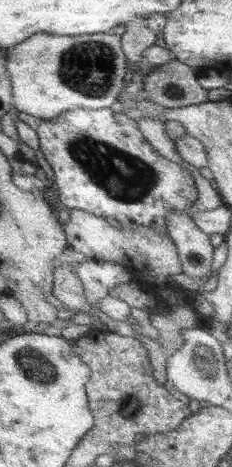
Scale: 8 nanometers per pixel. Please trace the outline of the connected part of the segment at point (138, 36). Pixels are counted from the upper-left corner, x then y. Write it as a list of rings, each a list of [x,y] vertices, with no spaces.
[[[140,18],[127,22],[127,30],[123,35],[123,41],[126,46],[127,55],[132,62],[133,73],[135,73],[136,64],[142,62],[145,52],[151,46],[161,43],[158,33],[149,25],[147,19]]]

